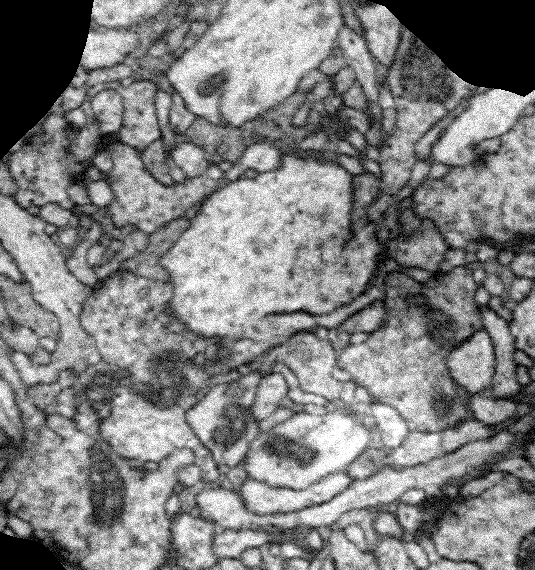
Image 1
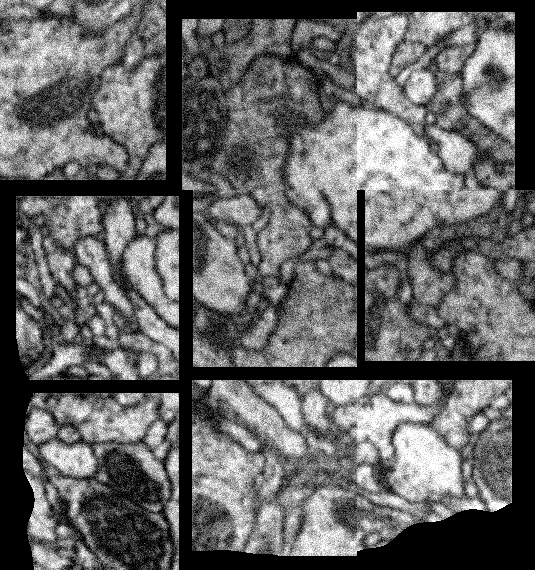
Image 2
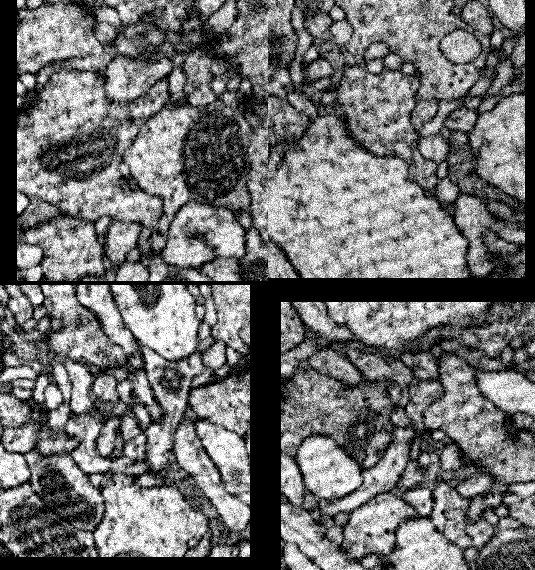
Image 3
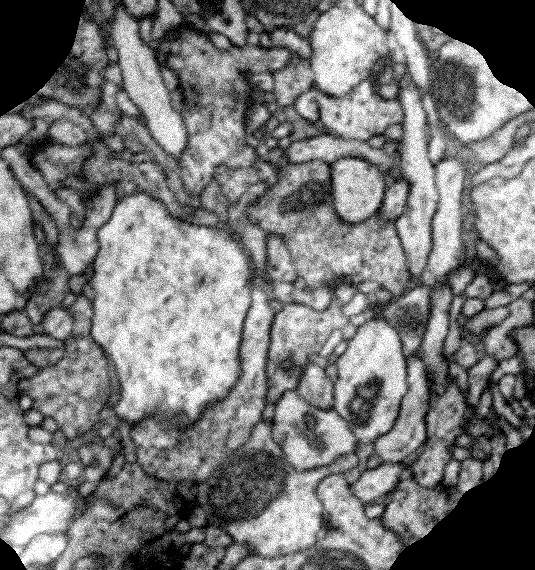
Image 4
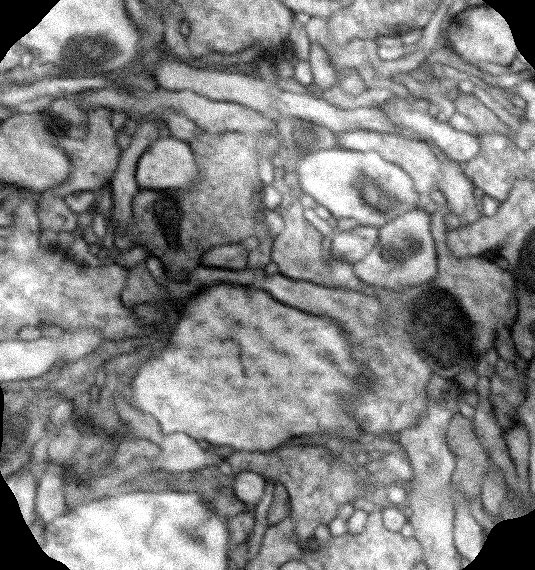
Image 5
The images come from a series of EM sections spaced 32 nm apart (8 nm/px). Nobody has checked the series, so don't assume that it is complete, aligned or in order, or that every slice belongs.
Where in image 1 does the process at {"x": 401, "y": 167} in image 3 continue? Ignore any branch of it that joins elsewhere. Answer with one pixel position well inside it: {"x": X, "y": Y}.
{"x": 267, "y": 256}

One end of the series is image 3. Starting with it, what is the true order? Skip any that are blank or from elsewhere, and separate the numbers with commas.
3, 4, 5, 2, 1

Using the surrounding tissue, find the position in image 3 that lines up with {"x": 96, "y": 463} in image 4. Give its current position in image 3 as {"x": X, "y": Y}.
{"x": 313, "y": 69}

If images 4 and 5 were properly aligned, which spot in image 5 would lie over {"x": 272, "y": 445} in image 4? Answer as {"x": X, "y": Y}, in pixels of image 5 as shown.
{"x": 407, "y": 295}

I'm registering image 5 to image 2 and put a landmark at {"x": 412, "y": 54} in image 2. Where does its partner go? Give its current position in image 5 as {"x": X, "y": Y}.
{"x": 273, "y": 512}

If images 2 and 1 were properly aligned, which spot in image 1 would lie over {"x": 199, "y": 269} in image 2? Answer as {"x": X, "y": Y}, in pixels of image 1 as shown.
{"x": 308, "y": 455}

